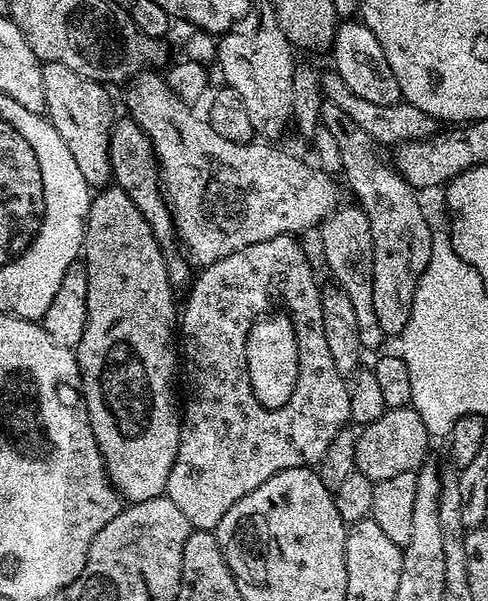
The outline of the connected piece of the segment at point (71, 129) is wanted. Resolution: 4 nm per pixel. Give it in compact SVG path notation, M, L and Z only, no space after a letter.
M44 63L42 66L42 86L46 92L46 118L58 129L58 137L66 149L74 156L74 162L86 185L93 189L103 189L113 182L112 166L110 165L110 133L114 122L112 115L112 99L108 96L109 88L103 83L94 81L90 77L82 77L82 73L74 73L74 69L57 63Z

